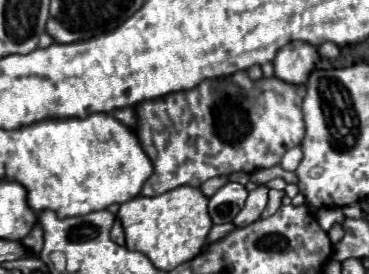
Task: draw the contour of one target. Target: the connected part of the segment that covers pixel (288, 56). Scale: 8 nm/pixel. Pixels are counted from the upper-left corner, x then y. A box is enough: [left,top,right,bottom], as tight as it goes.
[274,42,320,84]

